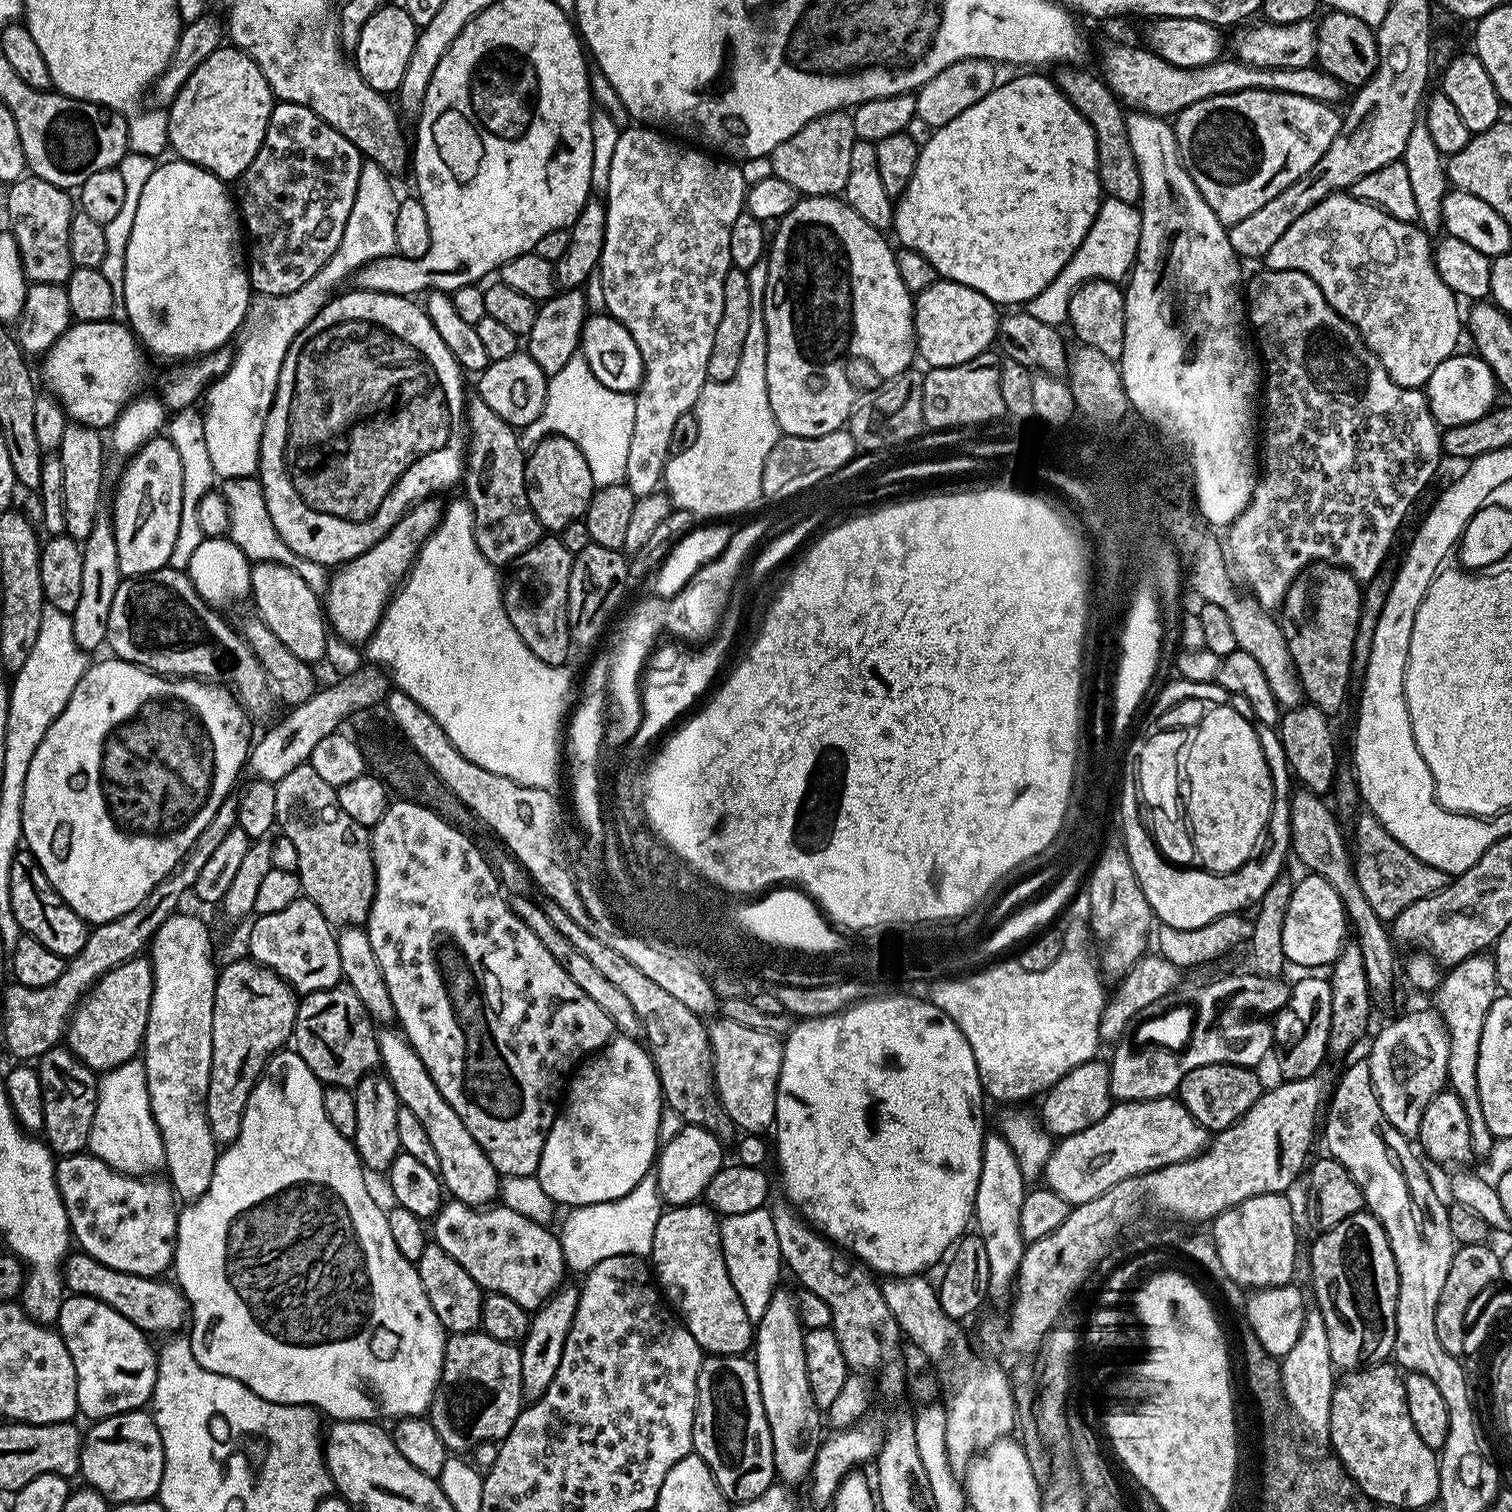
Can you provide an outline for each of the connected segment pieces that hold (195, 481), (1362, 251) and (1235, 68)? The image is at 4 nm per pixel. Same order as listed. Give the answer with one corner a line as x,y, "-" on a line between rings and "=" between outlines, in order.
199,407
177,408
171,413
166,424
168,441
178,450
178,458
182,461
182,510
179,514
178,538
175,539
171,551
169,567
185,571
193,557
194,550
206,538
198,522
198,508
209,495
212,487
217,487
218,477
214,465
210,463
210,453
206,446
206,426
204,413
=
1347,191
1332,192
1326,198
1322,198
1316,206
1306,210
1306,214
1302,214
1294,222
1294,226
1290,226
1290,230
1286,230
1286,234
1282,234
1282,238
1278,238
1278,242
1274,242
1274,246
1270,246
1270,250
1262,257
1262,260
1263,263
1268,263
1265,265
1271,271
1294,270
1310,277
1318,286
1318,290
1322,290
1326,302
1330,302
1330,306
1334,306
1334,310
1338,310
1338,314
1342,314
1342,318
1346,318
1346,322
1350,322
1360,331
1360,337
1364,339
1368,349
1380,359
1382,366
1386,366
1386,374
1390,374
1390,378
1394,382
1398,382
1398,386
1423,389
1427,385
1430,374
1434,374
1434,370
1438,370
1438,366
1447,356
1451,356
1457,351
1456,343
1460,340
1460,332
1462,336
1462,308
1460,312
1459,306
1456,305
1458,303
1456,293
1449,290
1446,282
1442,282
1442,278
1438,274
1434,259
1434,244
1429,233
1416,224
1407,224
1386,214
1370,202
1354,198
=
1128,44
1106,45
1100,52
1100,68
1104,83
1129,109
1165,118
1175,117
1186,106
1194,106
1194,102
1255,88
1298,94
1333,106
1339,105
1346,92
1346,86
1338,78
1319,66
1278,70
1250,66
1235,58
1221,58
1201,68
1176,68
1147,47
1131,48

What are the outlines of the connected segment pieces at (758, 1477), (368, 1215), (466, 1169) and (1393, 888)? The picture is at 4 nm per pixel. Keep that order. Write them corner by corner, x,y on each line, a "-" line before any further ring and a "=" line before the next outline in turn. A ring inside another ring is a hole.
705,1355
696,1383
692,1446
695,1455
710,1466
730,1502
758,1498
777,1479
770,1422
766,1422
766,1410
762,1410
756,1365
747,1355
=
281,1050
272,1053
271,1058
268,1060
268,1065
264,1067
264,1073
261,1074
259,1082
254,1086
254,1090
246,1102
244,1113
242,1114
242,1130
238,1130
238,1138
234,1138
234,1142
227,1145
216,1157
214,1178
210,1178
210,1186
206,1186
206,1194
202,1194
200,1200
185,1203
179,1209
176,1217
175,1271
192,1272
193,1278
198,1283
204,1284
201,1286
200,1292
189,1291
187,1293
190,1309
190,1329
192,1328
190,1339
192,1349
194,1350
194,1358
198,1358
198,1366
202,1366
214,1374
222,1374
226,1378
234,1378
238,1382
242,1382
254,1394
258,1394
270,1402
274,1402
275,1404
303,1404
317,1413
323,1414
325,1417
327,1417
326,1415
332,1416
328,1418
331,1418
333,1421
370,1420
376,1422
381,1419
379,1416
392,1416
391,1418
403,1418
405,1416
423,1417
427,1413
428,1409
432,1406
432,1399
436,1393
436,1388
440,1385
440,1375
442,1374
442,1366
444,1365
446,1330
442,1326
442,1322
438,1322
438,1314
434,1314
434,1306
430,1306
430,1298
426,1298
426,1290
422,1286
422,1278
418,1274
415,1263
402,1258
402,1254
398,1254
398,1246
394,1246
394,1238
390,1235
390,1222
388,1221
387,1211
383,1207
380,1209
376,1205
376,1200
372,1197
372,1192
368,1189
364,1176
366,1177
366,1169
360,1163
360,1155
356,1153
353,1141
347,1136
338,1134
338,1130
334,1130
333,1124
330,1123
330,1118
326,1118
324,1088
319,1078
310,1070
310,1066
306,1066
306,1062
302,1062
302,1058
295,1050
=
381,1027
377,1031
376,1041
380,1047
383,1075
388,1077
390,1086
394,1086
394,1094
400,1099
401,1105
414,1110
414,1115
418,1117
418,1122
422,1122
430,1143
434,1145
440,1163
438,1175
445,1193
451,1199
462,1201
463,1204
491,1205
500,1195
502,1177
490,1162
490,1158
486,1158
482,1146
474,1142
474,1134
466,1130
462,1118
454,1114
454,1106
450,1106
450,1102
442,1098
438,1086
434,1086
434,1078
430,1078
426,1066
422,1066
422,1058
418,1058
412,1044
404,1037
399,1027
=
1364,810
1355,817
1350,828
1350,857
1352,870
1358,878
1358,886
1362,886
1362,894
1366,894
1366,902
1374,909
1374,914
1385,922
1396,919
1406,906
1414,906
1414,902
1422,902
1422,898
1430,898
1438,894
1450,882
1447,872
1438,870
1438,866
1430,866
1422,862
1398,838
1394,838
1378,822
1378,818
1370,811

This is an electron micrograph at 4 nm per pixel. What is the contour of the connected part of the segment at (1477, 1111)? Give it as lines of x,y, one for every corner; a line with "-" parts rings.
1488,954
1474,955
1449,967
1434,993
1434,1008
1444,1020
1450,1042
1447,1087
1462,1102
1462,1110
1466,1110
1466,1122
1470,1122
1470,1150
1476,1158
1490,1155
1492,1147
1497,1147
1498,1144
1486,1126
1482,1102
1478,1098
1478,1046
1482,1042
1482,1026
1486,1022
1486,1014
1497,995
1496,961

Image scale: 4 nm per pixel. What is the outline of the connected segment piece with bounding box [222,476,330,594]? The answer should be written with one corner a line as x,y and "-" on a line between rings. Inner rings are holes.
243,476
233,480
223,481
222,499
229,508
229,526
227,535
239,546
252,562
278,562
282,566
290,566
294,574
298,574
306,581
306,586
318,594
327,589
330,572
327,567
318,562
310,562
310,558
302,558
282,542
282,534
274,530
274,522
270,522
270,510
266,510
266,498
260,489
260,482
256,476

